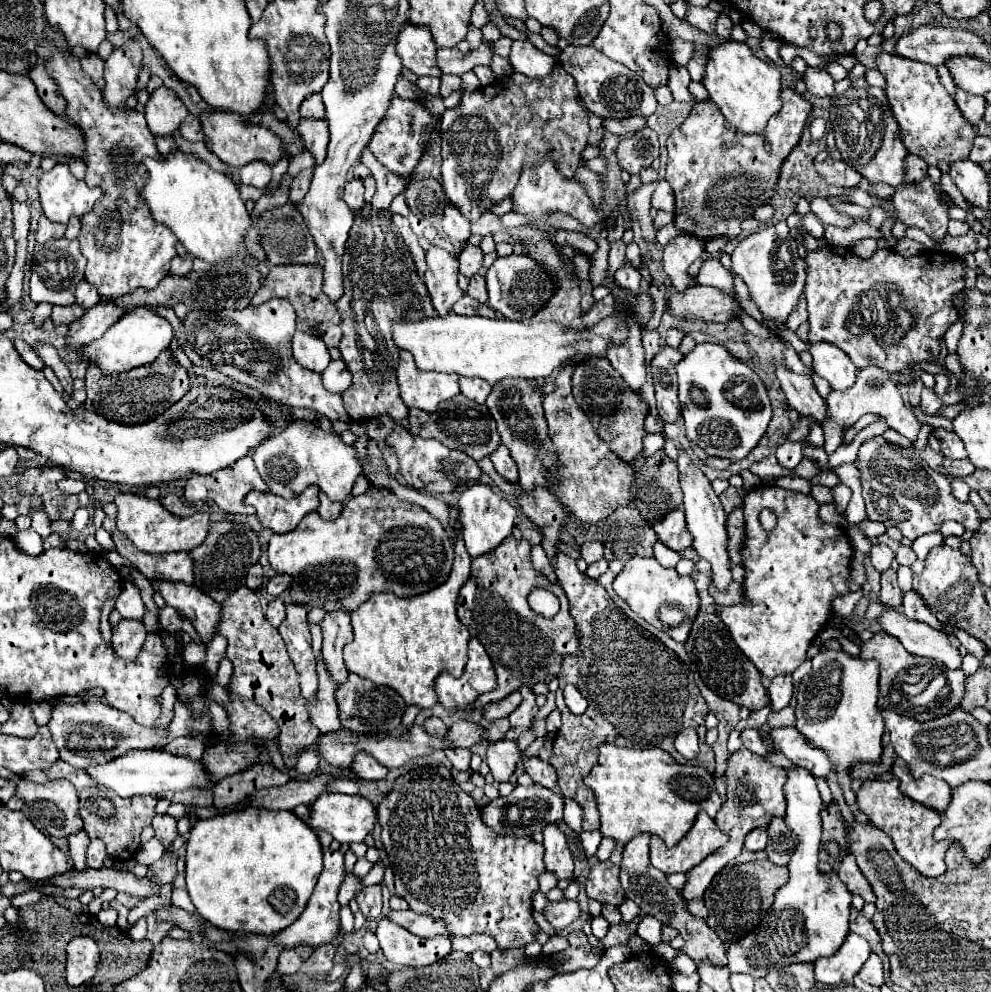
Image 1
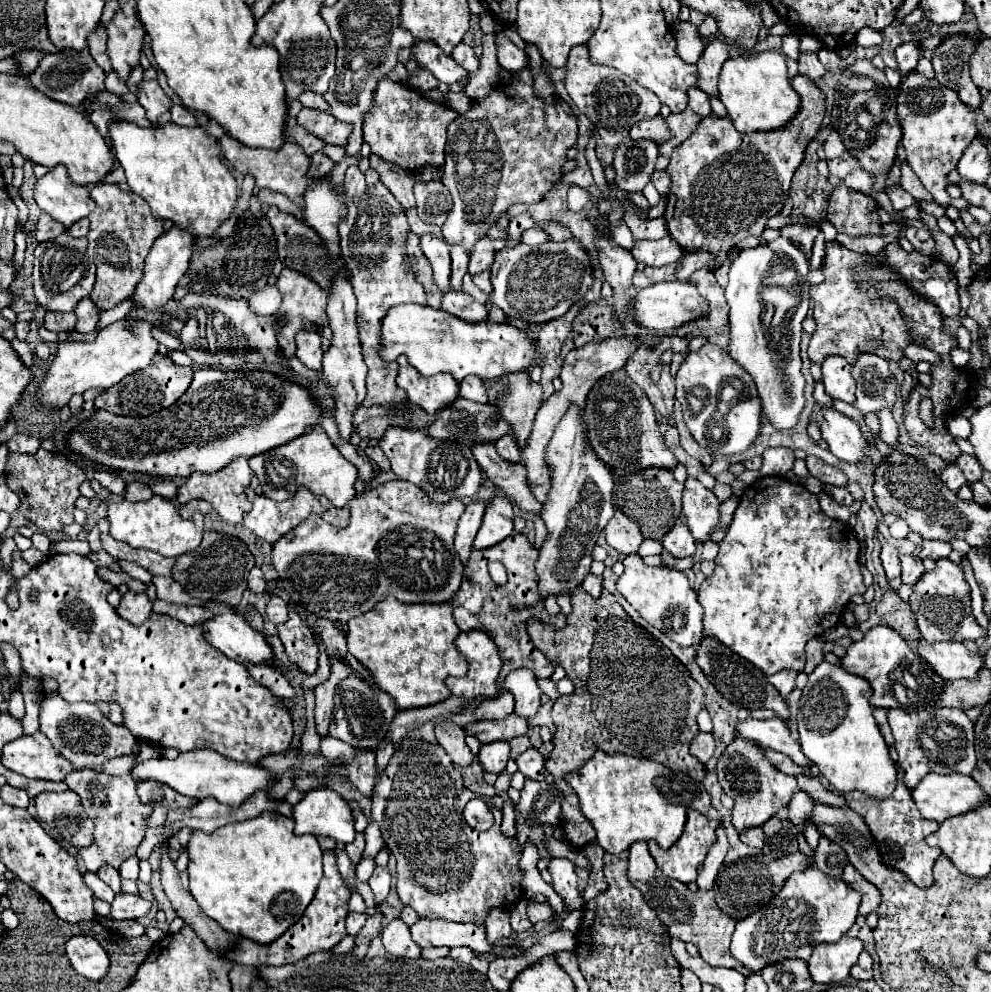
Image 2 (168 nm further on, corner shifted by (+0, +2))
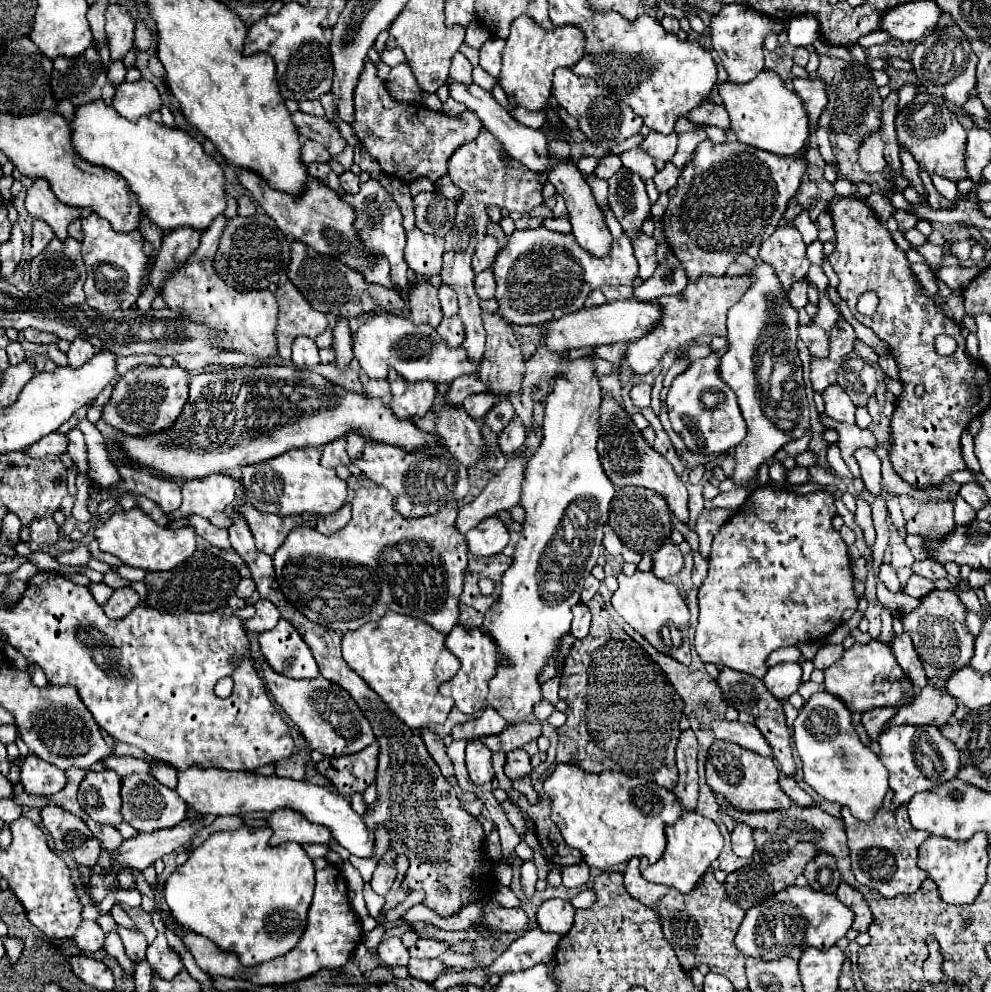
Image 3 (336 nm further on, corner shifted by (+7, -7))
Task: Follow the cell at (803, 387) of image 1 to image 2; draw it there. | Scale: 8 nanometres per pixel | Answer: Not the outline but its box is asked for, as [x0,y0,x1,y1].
[810,404,868,464]

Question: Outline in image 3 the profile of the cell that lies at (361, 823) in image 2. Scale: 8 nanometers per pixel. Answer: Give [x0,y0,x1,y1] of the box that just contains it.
[177,765,375,857]

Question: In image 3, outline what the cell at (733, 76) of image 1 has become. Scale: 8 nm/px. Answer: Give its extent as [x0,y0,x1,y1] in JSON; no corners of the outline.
[717,69,809,155]

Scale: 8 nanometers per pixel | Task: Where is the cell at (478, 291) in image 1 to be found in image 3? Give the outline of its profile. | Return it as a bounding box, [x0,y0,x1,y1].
[475,269,495,299]

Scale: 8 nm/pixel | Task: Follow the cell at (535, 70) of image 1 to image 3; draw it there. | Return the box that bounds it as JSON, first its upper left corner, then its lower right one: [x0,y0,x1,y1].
[479,35,505,79]

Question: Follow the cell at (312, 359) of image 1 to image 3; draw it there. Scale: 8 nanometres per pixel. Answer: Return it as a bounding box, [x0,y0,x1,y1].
[291,337,319,369]

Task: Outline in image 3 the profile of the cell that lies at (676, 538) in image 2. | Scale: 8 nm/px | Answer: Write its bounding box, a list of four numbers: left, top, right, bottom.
[653,543,683,579]

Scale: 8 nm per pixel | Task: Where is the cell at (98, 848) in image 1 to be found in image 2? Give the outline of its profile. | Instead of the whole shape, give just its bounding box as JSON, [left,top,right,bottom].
[98,866,122,894]

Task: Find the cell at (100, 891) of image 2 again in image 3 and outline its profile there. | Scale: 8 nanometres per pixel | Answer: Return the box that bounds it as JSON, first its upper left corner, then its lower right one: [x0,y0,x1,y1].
[115,925,147,963]

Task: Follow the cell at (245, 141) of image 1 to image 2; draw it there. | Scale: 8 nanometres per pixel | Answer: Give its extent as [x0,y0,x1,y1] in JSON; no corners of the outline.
[218,136,318,208]

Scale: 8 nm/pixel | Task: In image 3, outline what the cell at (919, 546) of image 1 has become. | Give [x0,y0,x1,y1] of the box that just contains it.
[911,559,947,579]

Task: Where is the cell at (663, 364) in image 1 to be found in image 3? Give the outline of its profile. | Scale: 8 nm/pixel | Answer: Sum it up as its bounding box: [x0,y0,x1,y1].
[631,385,651,407]

